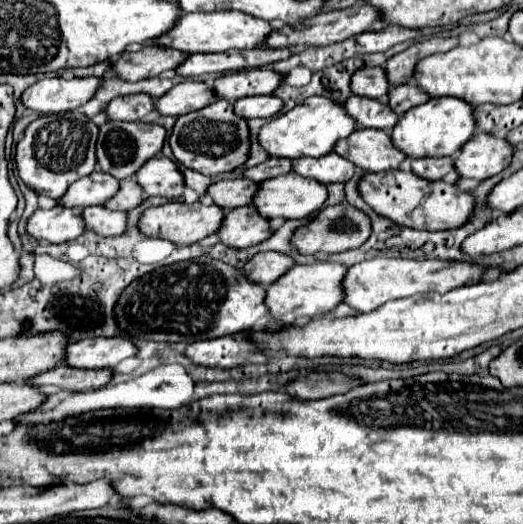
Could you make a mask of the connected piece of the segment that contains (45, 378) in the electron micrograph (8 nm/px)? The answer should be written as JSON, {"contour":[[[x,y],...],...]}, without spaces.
{"contour":[[[56,365],[54,369],[30,379],[30,385],[34,387],[46,387],[46,385],[56,385],[68,391],[92,391],[100,389],[110,383],[114,371],[108,369],[70,369],[70,365]]]}

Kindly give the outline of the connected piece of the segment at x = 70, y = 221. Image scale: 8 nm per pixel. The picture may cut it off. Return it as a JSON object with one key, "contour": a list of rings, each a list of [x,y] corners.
{"contour":[[[54,205],[52,209],[38,209],[26,225],[28,235],[34,239],[44,239],[48,243],[64,243],[80,237],[86,231],[82,213],[74,207]]]}

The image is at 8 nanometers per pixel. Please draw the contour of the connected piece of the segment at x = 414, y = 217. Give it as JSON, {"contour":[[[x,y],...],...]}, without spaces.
{"contour":[[[386,171],[386,173],[366,173],[358,185],[362,199],[378,213],[388,217],[392,223],[426,229],[426,231],[450,231],[466,225],[474,215],[474,195],[450,185],[446,181],[426,181],[416,173],[406,171]]]}

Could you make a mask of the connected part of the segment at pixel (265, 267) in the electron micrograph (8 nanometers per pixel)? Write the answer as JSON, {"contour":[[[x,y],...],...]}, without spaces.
{"contour":[[[264,251],[264,253],[254,255],[244,265],[244,273],[252,281],[268,287],[278,277],[282,277],[282,273],[290,271],[292,267],[294,267],[294,259],[290,255],[284,255],[284,253],[278,253],[278,251]]]}

